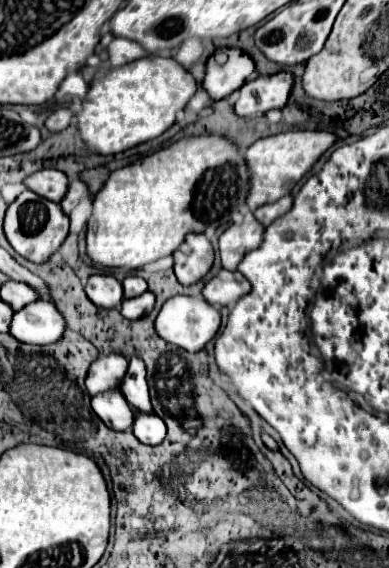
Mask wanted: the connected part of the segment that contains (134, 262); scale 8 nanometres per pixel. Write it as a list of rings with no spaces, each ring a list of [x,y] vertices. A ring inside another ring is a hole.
[[[223,135],[183,137],[109,175],[103,189],[93,199],[93,213],[87,223],[87,253],[95,263],[105,267],[141,269],[143,265],[177,251],[189,233],[203,233],[215,221],[217,227],[227,225],[233,219],[233,213],[245,205],[249,187],[251,173],[233,139]]]

